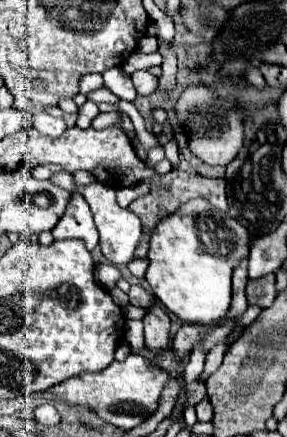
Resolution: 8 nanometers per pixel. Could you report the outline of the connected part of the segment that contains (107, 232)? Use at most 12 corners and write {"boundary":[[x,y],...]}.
{"boundary":[[70,172],[50,182],[80,192],[92,208],[100,248],[112,264],[128,264],[142,236],[140,218],[116,204],[114,188],[74,186]]}

